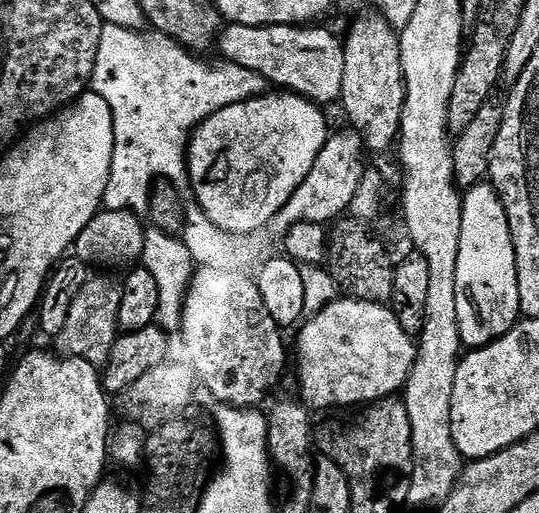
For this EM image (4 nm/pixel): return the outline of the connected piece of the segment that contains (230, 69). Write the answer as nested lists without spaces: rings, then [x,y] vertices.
[[[105,23],[102,29],[102,41],[98,41],[98,57],[94,65],[94,73],[92,74],[91,90],[98,93],[98,97],[102,97],[102,101],[106,101],[106,105],[110,105],[110,113],[114,119],[114,161],[110,165],[110,181],[106,185],[106,193],[104,194],[104,207],[109,211],[131,211],[133,213],[144,213],[148,209],[148,196],[152,194],[152,188],[159,179],[165,179],[167,182],[174,184],[178,188],[185,188],[188,182],[188,165],[187,165],[187,149],[188,141],[193,131],[200,124],[205,123],[210,116],[218,113],[222,109],[226,109],[235,103],[242,103],[246,99],[259,96],[261,93],[269,90],[270,84],[268,80],[261,77],[258,73],[254,73],[254,69],[242,69],[242,65],[234,65],[227,61],[220,61],[217,67],[207,67],[204,63],[199,63],[197,56],[188,48],[183,47],[181,43],[174,39],[168,38],[167,35],[159,33],[147,33],[144,35],[140,31],[131,31],[125,27],[119,27],[113,23]]]

